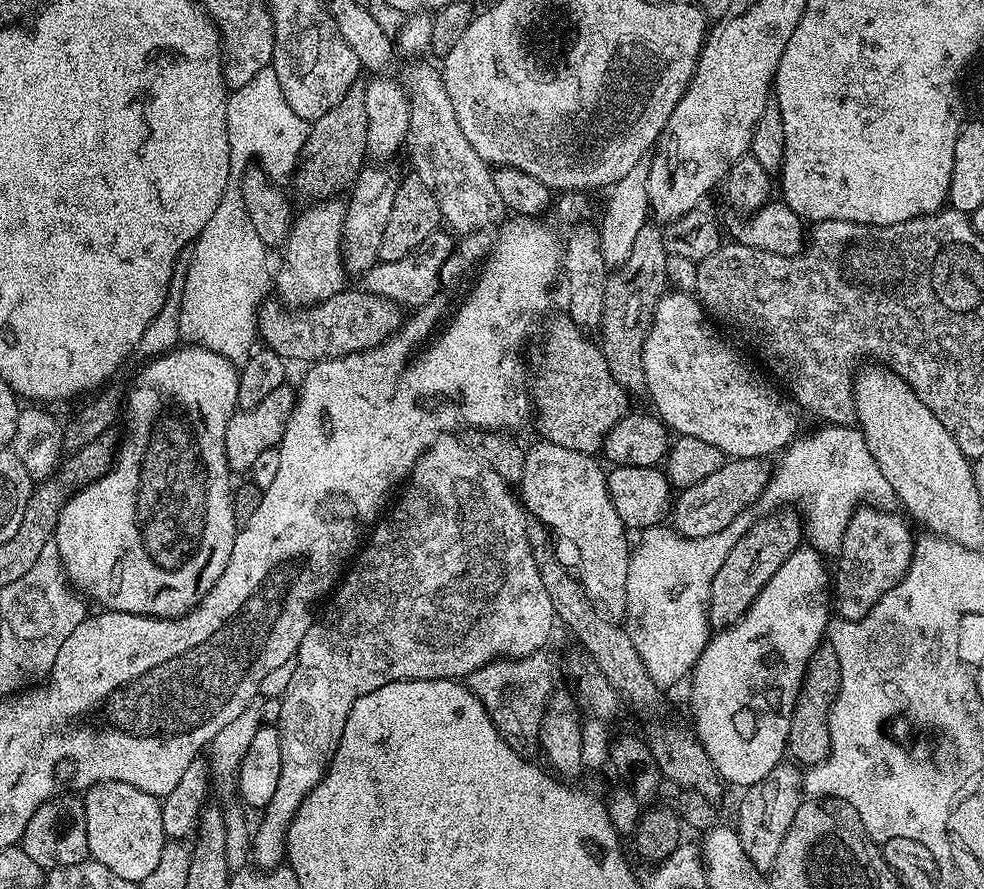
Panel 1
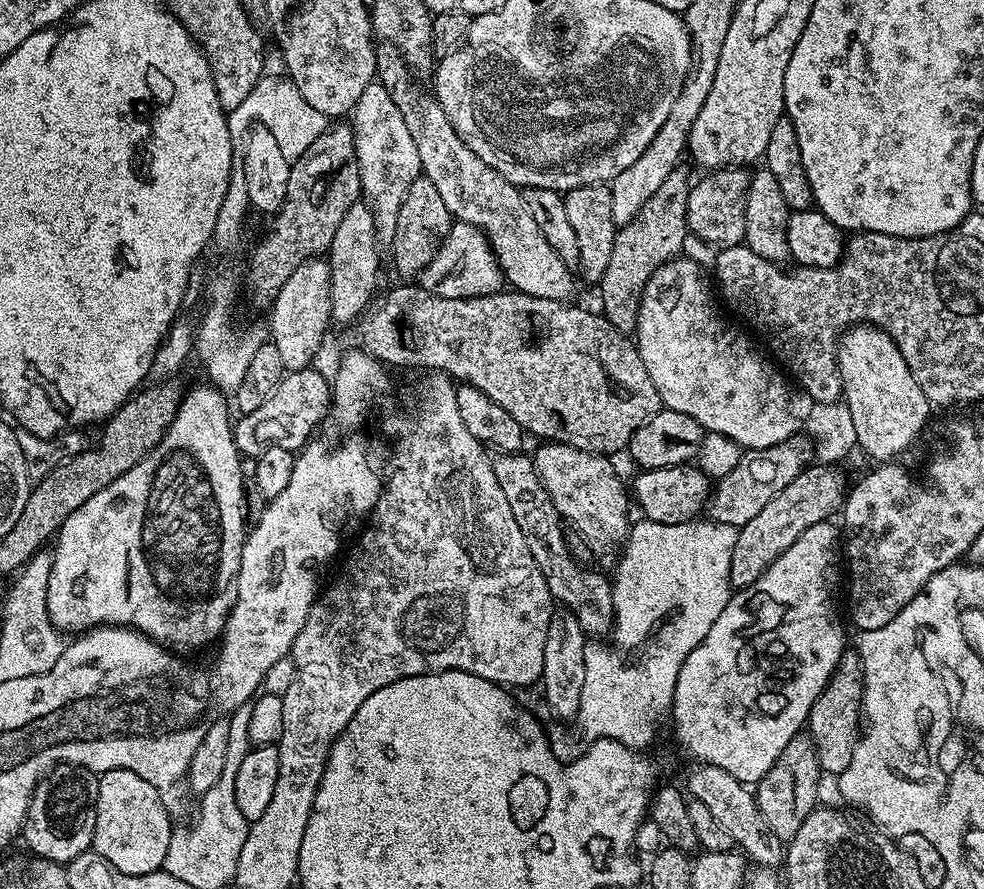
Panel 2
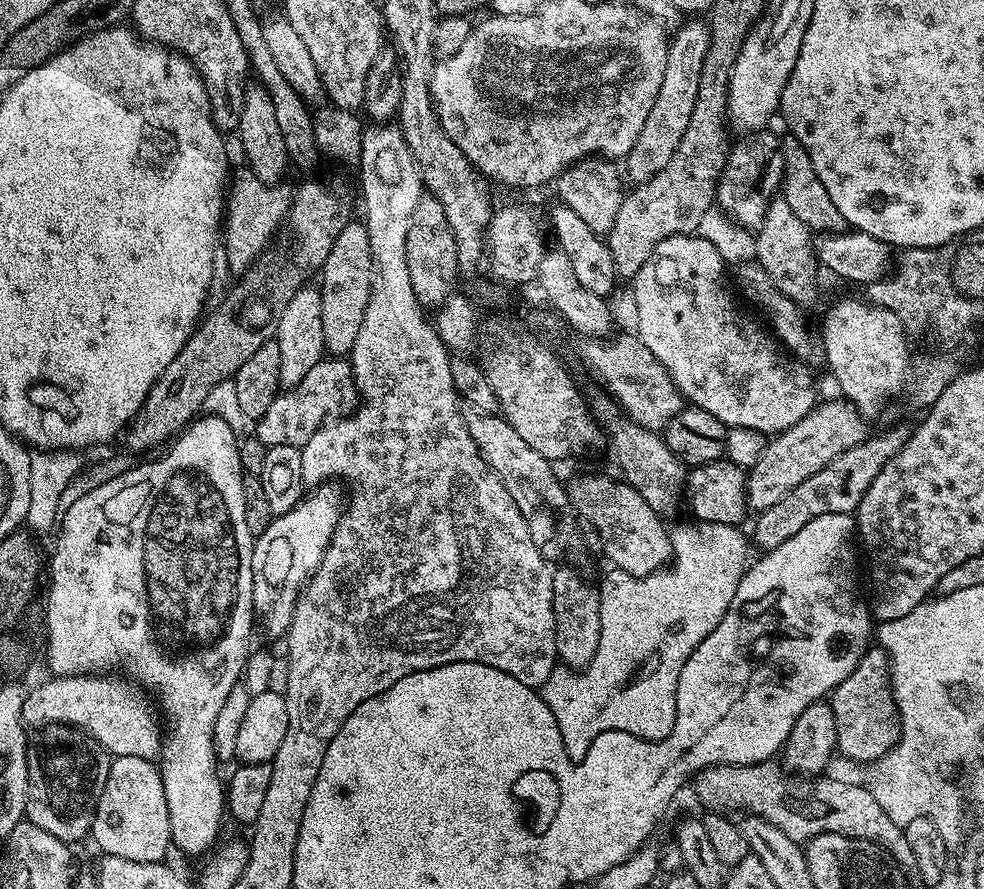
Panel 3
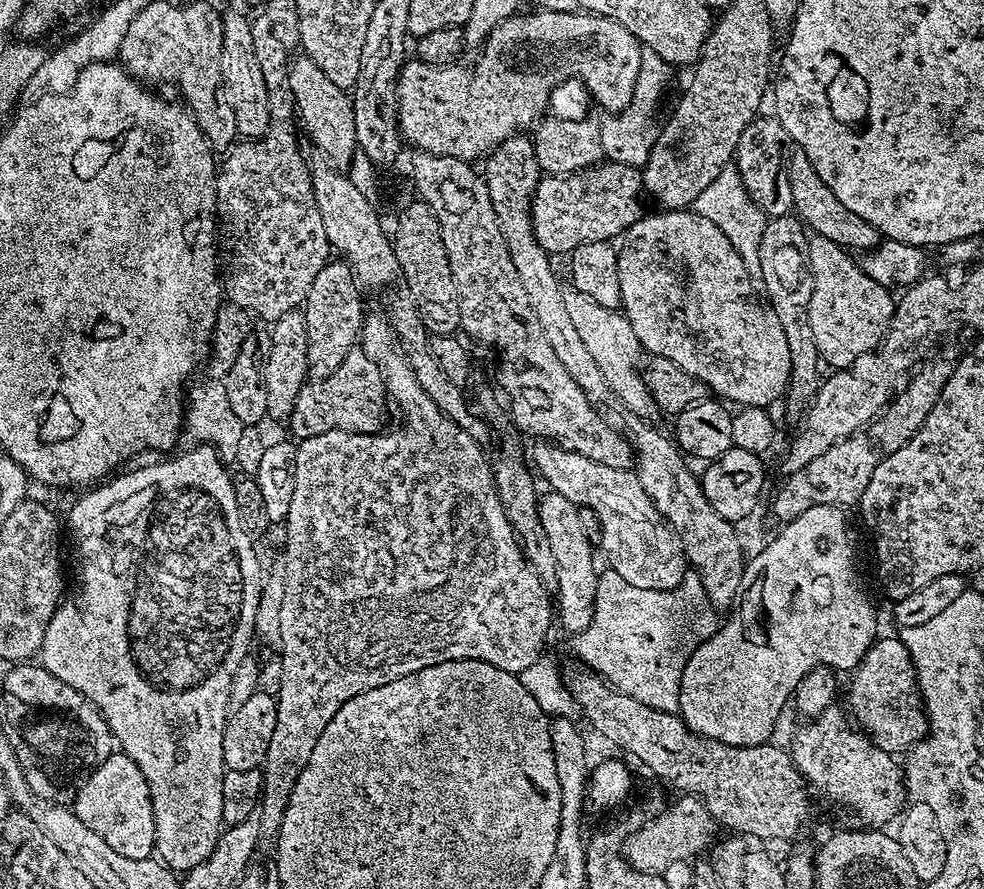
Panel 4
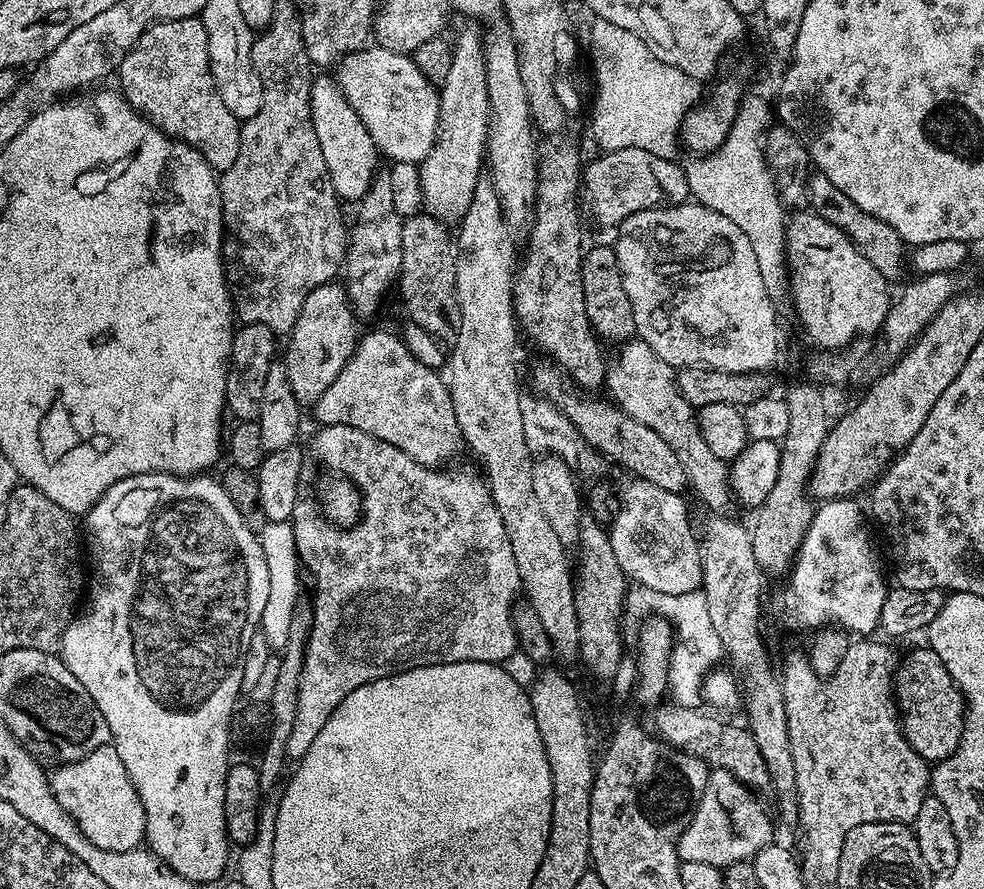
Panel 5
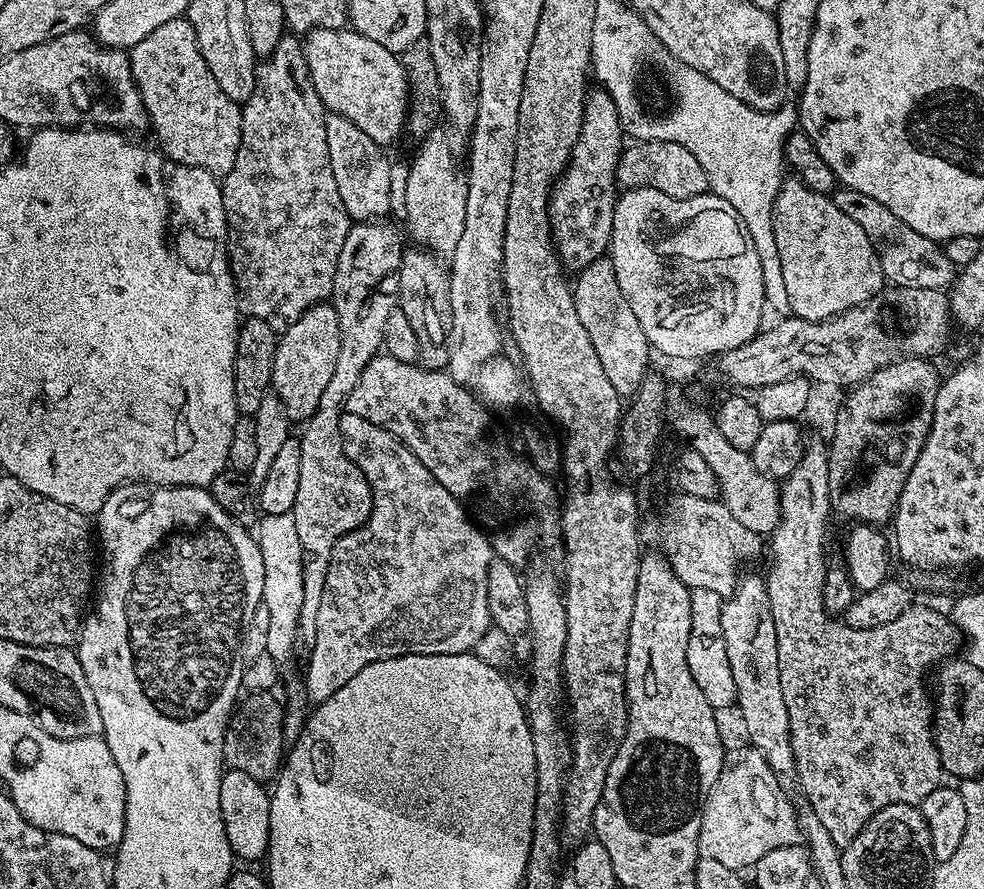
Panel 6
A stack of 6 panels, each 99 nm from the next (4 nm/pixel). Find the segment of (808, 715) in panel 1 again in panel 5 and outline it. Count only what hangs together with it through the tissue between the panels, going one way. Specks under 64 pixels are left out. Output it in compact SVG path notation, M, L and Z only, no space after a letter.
M927 646L916 648L908 657L903 657L902 663L897 667L894 677L894 695L900 714L900 727L904 730L904 736L910 742L910 746L923 760L939 762L950 758L960 747L960 736L964 732L964 713L966 701L960 693L952 675L946 670L942 658Z

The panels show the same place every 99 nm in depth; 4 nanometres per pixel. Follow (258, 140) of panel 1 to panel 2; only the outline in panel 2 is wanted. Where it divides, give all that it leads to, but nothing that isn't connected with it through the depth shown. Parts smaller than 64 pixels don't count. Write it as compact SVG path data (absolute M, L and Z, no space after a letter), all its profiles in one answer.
M287 75L261 76L259 82L246 94L246 99L232 112L227 113L228 129L232 131L233 137L240 138L253 126L259 126L270 130L278 142L279 149L288 161L297 160L301 154L330 127L329 117L324 116L318 110L314 110L292 85Z

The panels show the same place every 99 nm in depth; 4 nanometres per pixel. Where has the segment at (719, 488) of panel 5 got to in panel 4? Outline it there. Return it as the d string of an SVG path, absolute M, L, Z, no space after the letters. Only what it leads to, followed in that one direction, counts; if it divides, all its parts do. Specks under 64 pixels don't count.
M584 298L581 304L571 305L574 327L586 342L586 350L598 362L598 368L602 370L602 376L608 382L608 388L613 397L617 396L629 409L631 415L641 417L649 422L655 421L658 416L656 399L653 398L648 388L648 381L643 375L636 373L636 367L640 364L642 349L638 334L634 334L634 326L630 326L627 316L623 311L606 306L598 306L598 302Z

